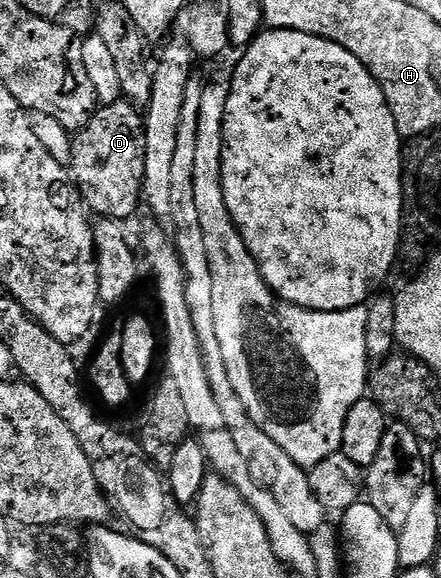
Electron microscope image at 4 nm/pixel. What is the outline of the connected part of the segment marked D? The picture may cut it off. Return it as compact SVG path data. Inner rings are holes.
M123 98L97 107L87 126L73 135L70 171L85 205L97 217L124 222L127 216L134 215L144 195L144 117L141 109Z

